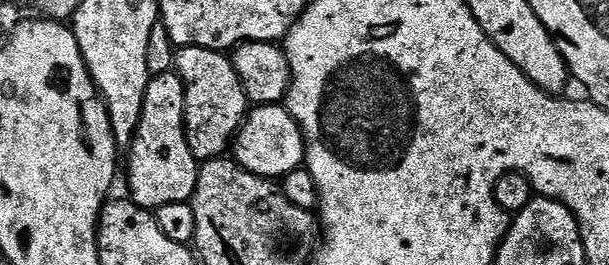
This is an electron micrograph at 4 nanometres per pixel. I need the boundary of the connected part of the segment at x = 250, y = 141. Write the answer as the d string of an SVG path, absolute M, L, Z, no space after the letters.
M285 105L254 106L246 115L232 143L232 157L245 170L262 178L281 180L293 170L303 169L306 161L306 141L298 122Z

